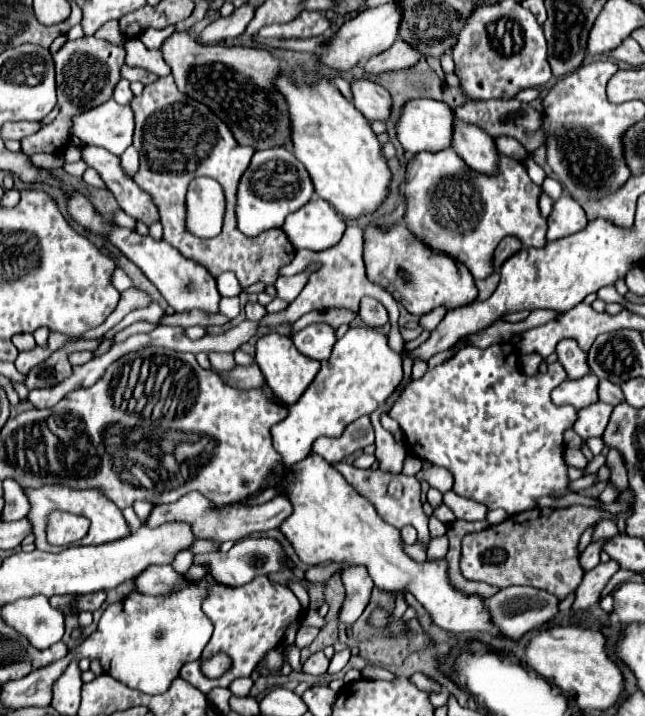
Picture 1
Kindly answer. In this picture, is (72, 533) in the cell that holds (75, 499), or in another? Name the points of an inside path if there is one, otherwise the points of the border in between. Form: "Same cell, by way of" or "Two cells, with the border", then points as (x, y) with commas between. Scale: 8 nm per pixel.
Two cells, with the border (65, 548), (52, 545), (47, 540), (46, 523), (48, 523), (49, 516), (54, 511), (61, 511), (76, 514), (83, 518)

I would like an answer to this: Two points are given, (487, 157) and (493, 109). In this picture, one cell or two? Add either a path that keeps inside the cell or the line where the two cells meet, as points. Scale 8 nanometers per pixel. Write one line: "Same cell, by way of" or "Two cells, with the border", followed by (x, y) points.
Two cells, with the border (456, 119), (462, 120), (467, 124), (479, 126), (479, 128), (485, 130), (485, 132), (489, 134), (491, 138), (494, 139)

